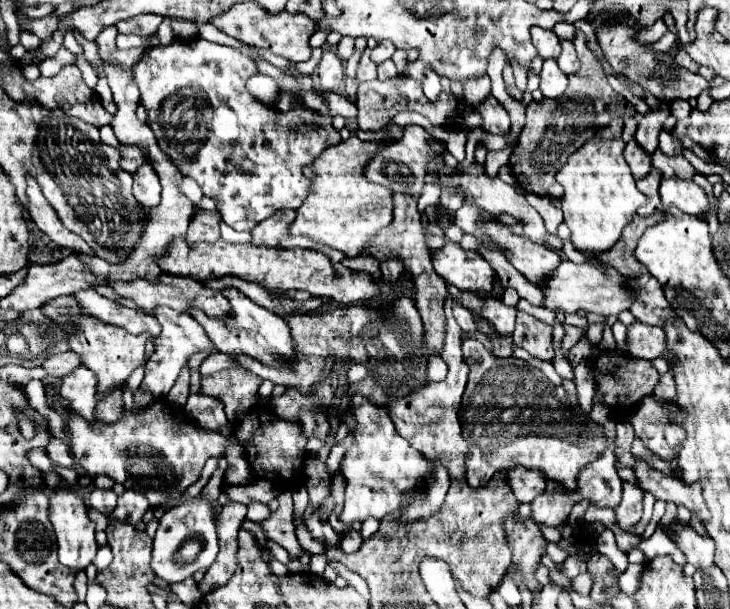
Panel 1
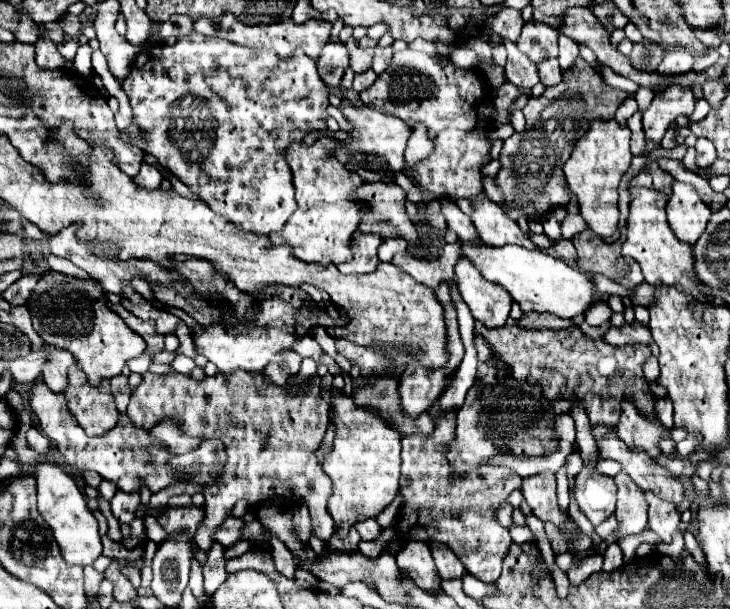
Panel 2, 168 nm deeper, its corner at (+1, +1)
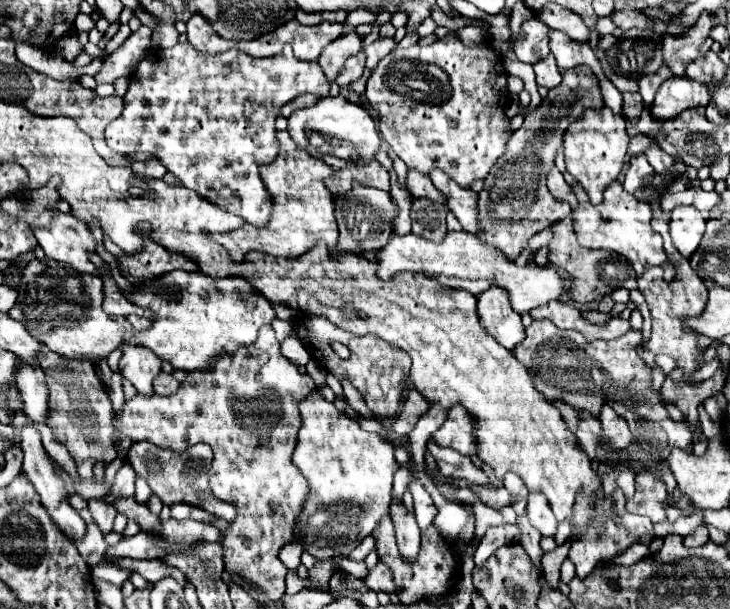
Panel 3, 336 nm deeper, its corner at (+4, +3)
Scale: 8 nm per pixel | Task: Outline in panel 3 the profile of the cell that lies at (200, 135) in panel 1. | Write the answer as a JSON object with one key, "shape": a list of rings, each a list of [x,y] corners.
{"shape":[[[188,41],[177,43],[172,48],[151,50],[139,62],[123,96],[125,110],[107,126],[105,140],[121,156],[135,152],[155,156],[185,188],[197,190],[205,200],[241,216],[253,226],[265,226],[271,216],[271,198],[259,178],[259,166],[271,162],[279,152],[275,118],[281,114],[281,106],[305,92],[327,96],[329,82],[317,62],[297,60],[289,44],[279,56],[253,58],[241,50],[227,50],[213,56],[193,50]]]}

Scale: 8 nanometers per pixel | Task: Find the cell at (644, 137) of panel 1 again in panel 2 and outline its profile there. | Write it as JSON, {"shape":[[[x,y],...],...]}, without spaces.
{"shape":[[[670,86],[666,90],[660,90],[654,96],[650,108],[642,114],[646,140],[660,144],[670,122],[674,122],[680,114],[692,114],[694,106],[696,106],[696,98],[688,88]]]}

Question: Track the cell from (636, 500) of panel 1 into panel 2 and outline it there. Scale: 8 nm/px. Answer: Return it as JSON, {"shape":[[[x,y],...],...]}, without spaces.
{"shape":[[[620,472],[614,476],[618,486],[618,504],[616,504],[616,518],[618,528],[614,530],[612,538],[620,540],[628,534],[638,534],[648,524],[648,502],[644,498],[644,492],[634,486],[632,478],[626,472]]]}

